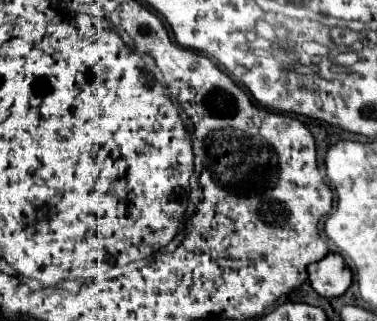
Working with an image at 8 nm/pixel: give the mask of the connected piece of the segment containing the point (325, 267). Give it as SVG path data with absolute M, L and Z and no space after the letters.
M326 255L322 261L308 265L308 281L322 297L340 297L352 285L352 271L340 255Z

